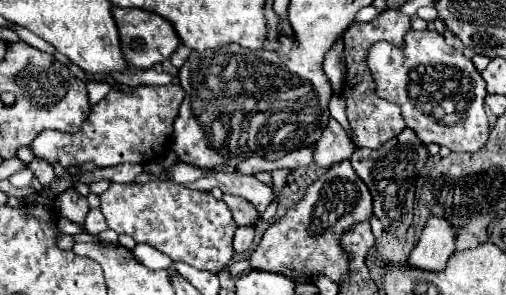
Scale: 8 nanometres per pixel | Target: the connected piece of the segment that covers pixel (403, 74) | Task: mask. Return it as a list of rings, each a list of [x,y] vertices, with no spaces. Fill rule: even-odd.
[[[430,28],[408,30],[402,46],[394,46],[390,42],[372,44],[366,62],[376,82],[378,98],[400,106],[406,128],[414,130],[424,146],[440,144],[440,146],[448,146],[452,152],[478,152],[486,144],[490,128],[484,112],[484,96],[486,96],[484,78],[480,76],[472,60],[466,58],[460,50],[452,48],[442,34]]]

